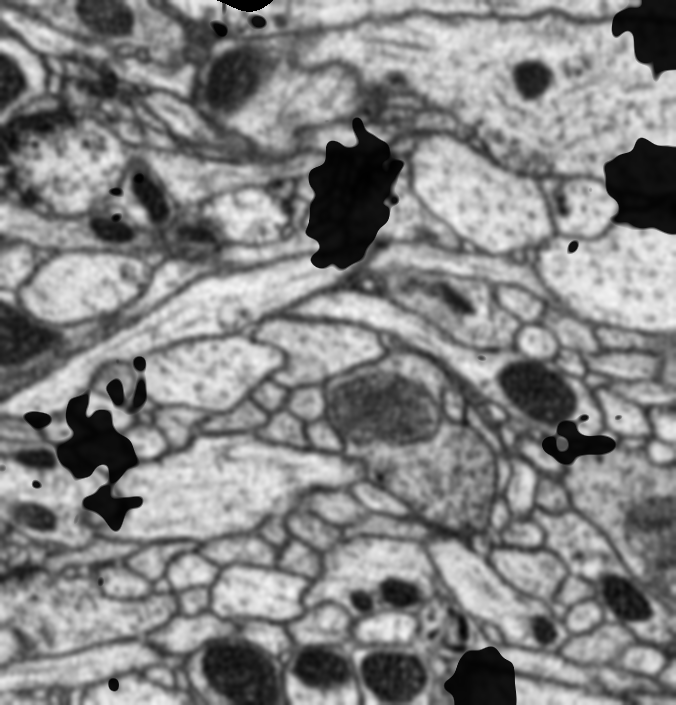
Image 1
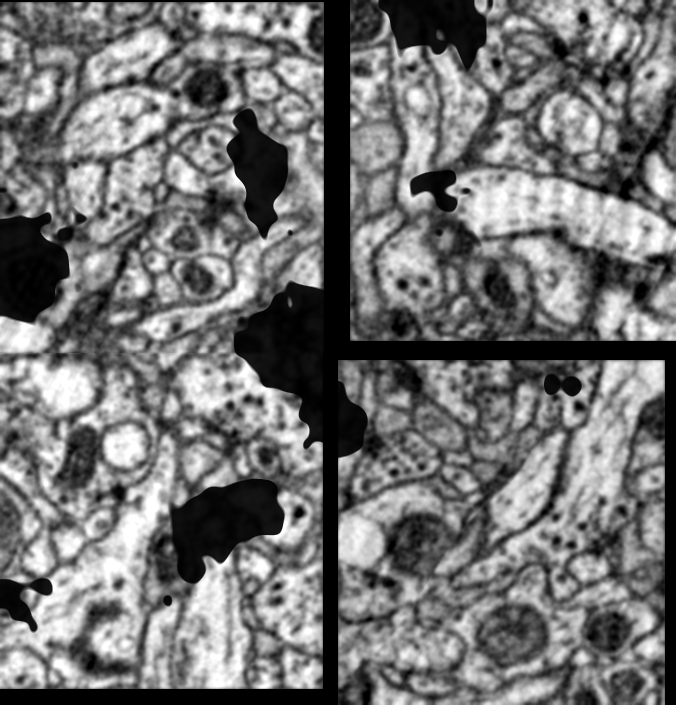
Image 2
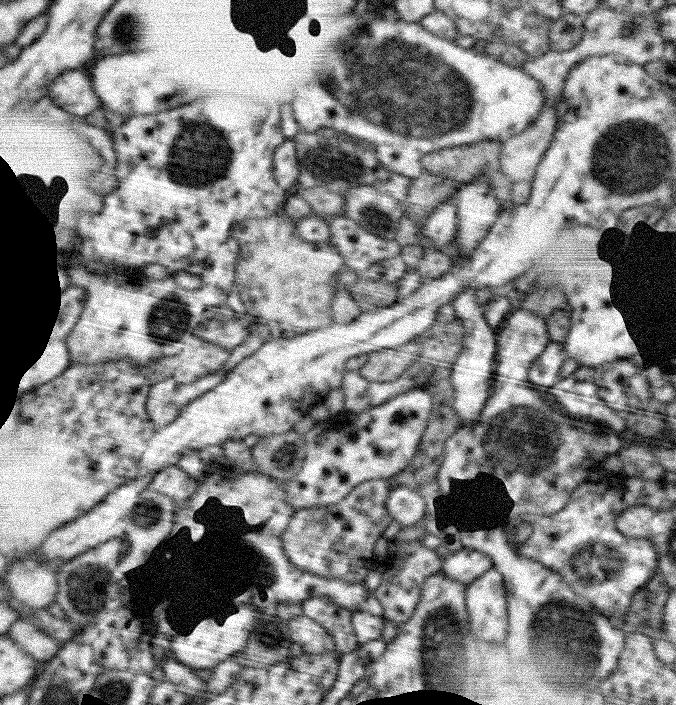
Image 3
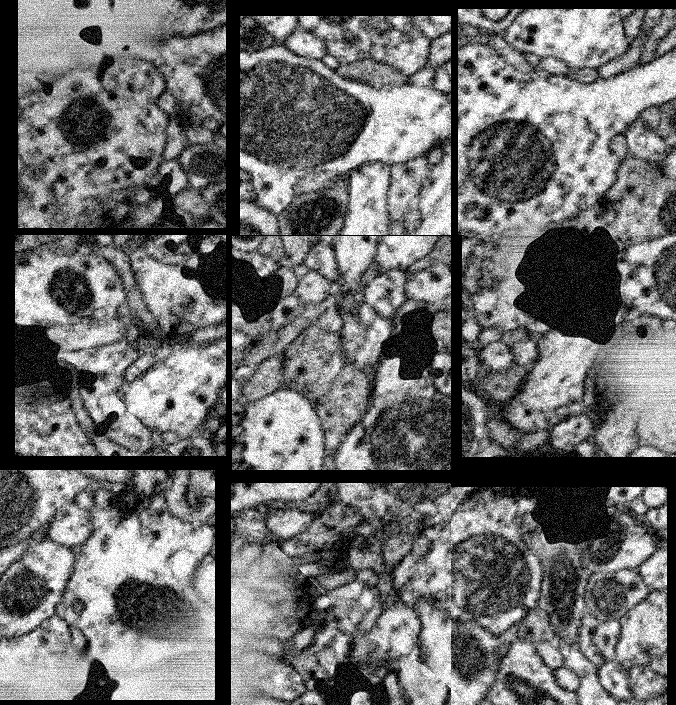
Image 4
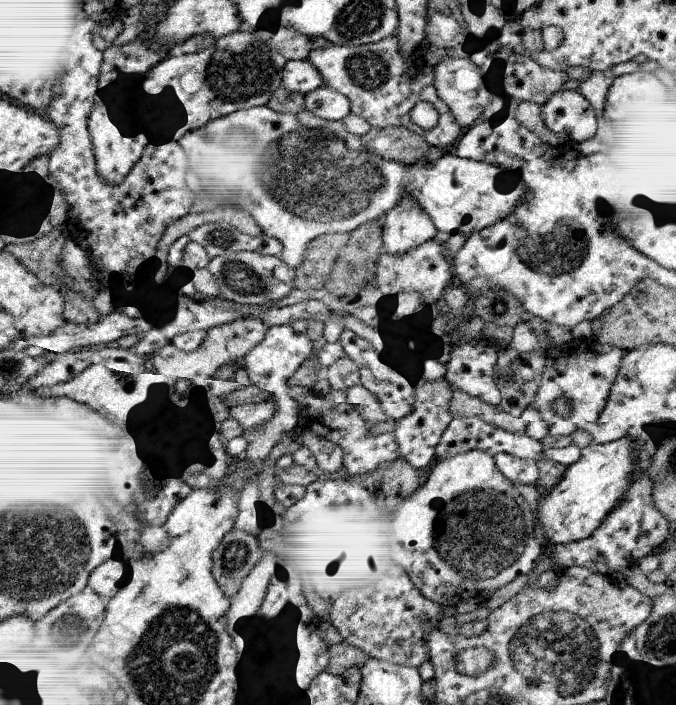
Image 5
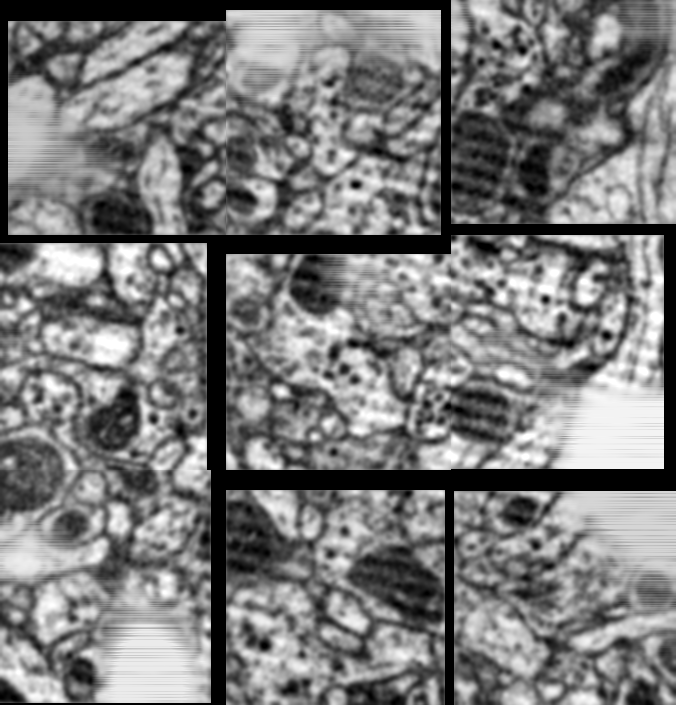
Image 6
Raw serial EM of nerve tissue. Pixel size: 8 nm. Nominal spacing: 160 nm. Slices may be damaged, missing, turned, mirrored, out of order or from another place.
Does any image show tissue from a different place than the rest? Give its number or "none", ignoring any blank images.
1

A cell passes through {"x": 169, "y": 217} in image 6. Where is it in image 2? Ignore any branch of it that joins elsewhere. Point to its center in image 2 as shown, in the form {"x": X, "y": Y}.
{"x": 85, "y": 181}

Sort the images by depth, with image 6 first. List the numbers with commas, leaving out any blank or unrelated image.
6, 2, 5, 4, 3

